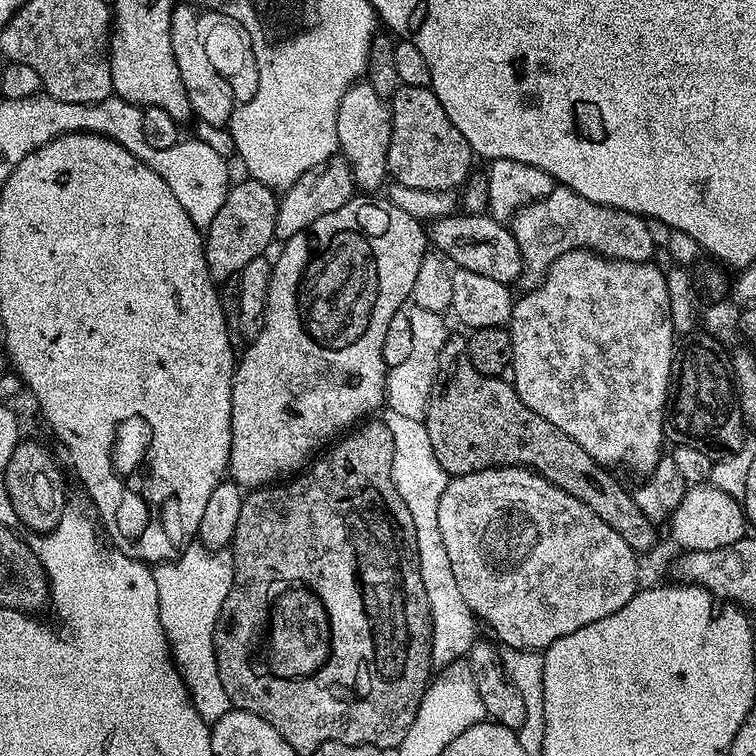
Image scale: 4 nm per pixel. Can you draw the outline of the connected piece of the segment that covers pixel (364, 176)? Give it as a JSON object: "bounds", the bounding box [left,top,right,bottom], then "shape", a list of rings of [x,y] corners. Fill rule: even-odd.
{"bounds":[336,82,392,193],"shape":[[[367,82],[353,84],[346,90],[338,106],[336,139],[343,159],[348,161],[348,169],[352,172],[352,183],[361,193],[375,193],[383,189],[389,179],[388,151],[391,137],[392,110],[386,103],[385,97],[379,96],[374,86],[370,86]]]}

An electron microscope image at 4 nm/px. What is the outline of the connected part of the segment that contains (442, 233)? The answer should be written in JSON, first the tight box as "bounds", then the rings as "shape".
{"bounds":[431,214,524,285],"shape":[[[451,214],[431,221],[431,247],[456,268],[465,268],[474,274],[486,274],[486,278],[494,278],[494,282],[515,285],[524,263],[511,227],[495,220],[490,214],[461,215]]]}

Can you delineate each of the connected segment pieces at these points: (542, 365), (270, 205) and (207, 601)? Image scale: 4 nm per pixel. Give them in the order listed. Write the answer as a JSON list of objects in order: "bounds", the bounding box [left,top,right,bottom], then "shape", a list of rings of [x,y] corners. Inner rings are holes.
[{"bounds":[510,248,678,474],"shape":[[[571,248],[568,252],[563,252],[555,262],[550,266],[550,270],[544,276],[544,280],[532,292],[524,292],[523,295],[513,303],[512,318],[510,321],[510,331],[512,334],[512,367],[510,369],[510,383],[516,389],[517,394],[522,398],[522,402],[526,402],[526,406],[530,406],[530,410],[534,410],[534,414],[542,414],[542,418],[546,418],[546,422],[550,422],[558,430],[562,430],[562,434],[566,434],[570,438],[574,438],[574,442],[578,442],[578,446],[582,446],[582,450],[586,450],[586,454],[590,454],[590,458],[594,458],[597,464],[605,466],[613,466],[612,464],[621,464],[624,468],[629,468],[632,472],[644,472],[651,474],[654,466],[660,461],[662,453],[666,448],[664,438],[664,403],[668,400],[668,384],[672,381],[672,362],[674,359],[674,349],[678,344],[678,336],[672,326],[672,311],[670,310],[670,294],[668,293],[668,278],[665,269],[659,268],[656,262],[626,262],[625,260],[609,260],[607,256],[602,256],[598,252],[590,252],[587,248]]]},{"bounds":[205,178,279,282],"shape":[[[243,178],[238,184],[233,183],[229,187],[227,197],[223,200],[222,209],[218,210],[215,215],[214,222],[206,230],[205,252],[207,254],[207,266],[211,272],[211,276],[218,282],[224,279],[239,275],[254,258],[263,255],[268,249],[267,246],[273,243],[277,222],[277,206],[279,199],[275,189],[269,187],[268,184],[262,183],[260,180],[251,178]]]},{"bounds":[152,542,234,722],"shape":[[[193,542],[175,560],[155,565],[152,573],[154,586],[158,586],[158,614],[180,677],[192,696],[194,710],[198,710],[202,719],[215,722],[232,708],[226,690],[222,690],[222,678],[218,678],[214,646],[216,620],[234,582],[232,553],[228,550],[213,551]]]}]

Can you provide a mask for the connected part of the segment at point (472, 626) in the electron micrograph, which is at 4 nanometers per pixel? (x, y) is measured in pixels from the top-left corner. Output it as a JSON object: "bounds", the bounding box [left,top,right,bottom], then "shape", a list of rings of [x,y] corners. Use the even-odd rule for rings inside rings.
{"bounds":[382,411,478,666],"shape":[[[385,411],[382,419],[390,430],[394,442],[392,459],[394,486],[398,494],[402,494],[402,502],[406,502],[410,518],[414,518],[422,586],[430,602],[432,663],[436,666],[454,664],[458,660],[456,652],[467,653],[477,639],[478,621],[473,616],[470,606],[466,606],[466,598],[462,598],[462,593],[458,590],[458,581],[454,578],[450,557],[442,543],[442,530],[438,526],[438,502],[446,490],[450,477],[446,470],[442,470],[442,466],[438,466],[438,458],[434,458],[434,446],[430,446],[430,434],[426,434],[423,420],[406,418],[403,414],[394,414],[390,411]]]}

